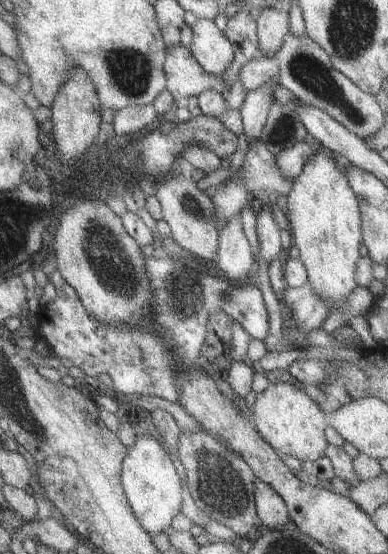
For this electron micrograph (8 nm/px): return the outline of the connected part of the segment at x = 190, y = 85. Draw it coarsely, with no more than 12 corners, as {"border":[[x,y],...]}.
{"border":[[182,44],[167,47],[166,90],[174,98],[229,88]]}

